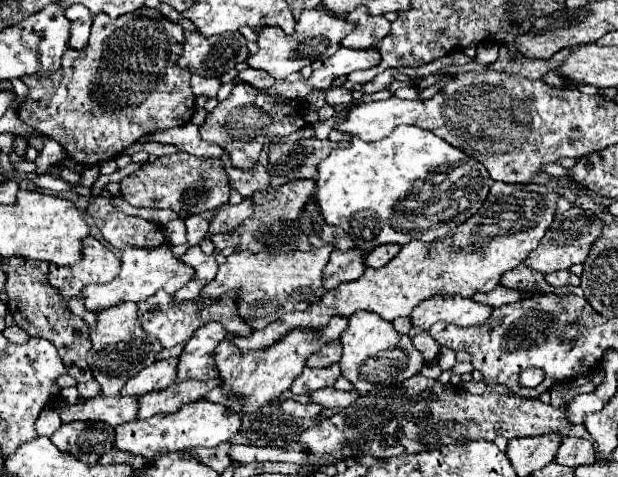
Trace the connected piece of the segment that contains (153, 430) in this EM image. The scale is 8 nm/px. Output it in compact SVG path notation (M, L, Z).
M200 399L180 407L176 413L166 413L164 417L148 417L144 421L130 421L118 425L114 429L116 431L114 445L120 451L128 451L152 459L156 453L168 453L188 447L216 447L224 441L230 441L240 431L240 425L242 425L240 417L236 417L236 413L228 413L226 405Z

